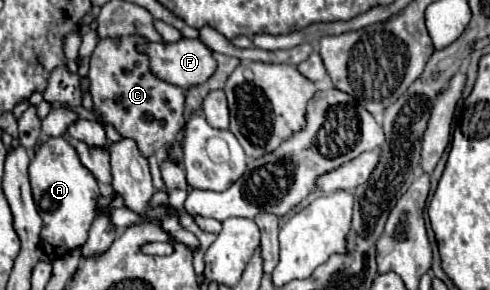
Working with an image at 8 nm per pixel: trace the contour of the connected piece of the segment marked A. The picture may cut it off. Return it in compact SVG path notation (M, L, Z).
M64 136L48 138L30 162L30 184L38 214L44 220L40 240L44 250L58 258L60 250L74 250L80 248L86 238L92 220L96 218L96 200L98 200L98 182L86 170L74 150L74 146L64 140Z

